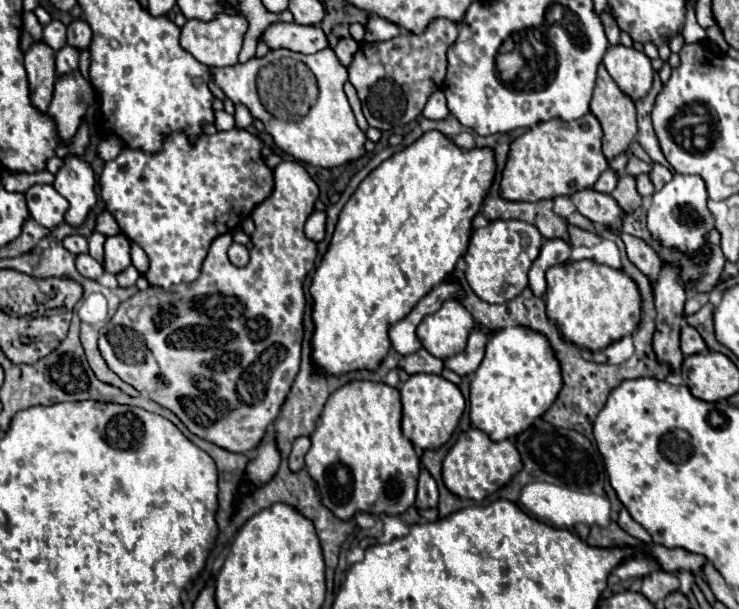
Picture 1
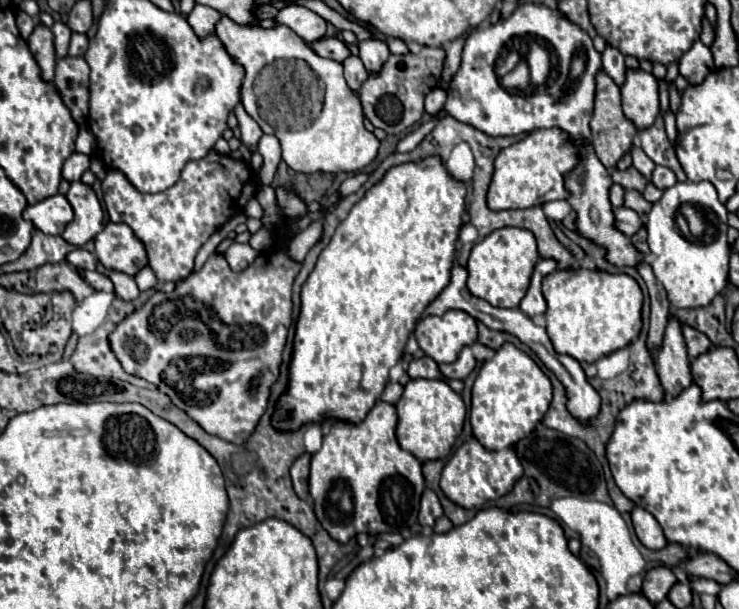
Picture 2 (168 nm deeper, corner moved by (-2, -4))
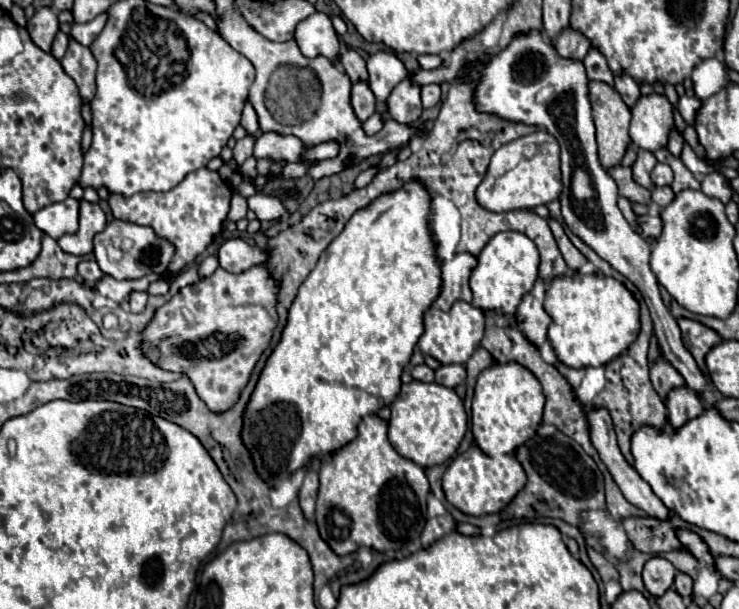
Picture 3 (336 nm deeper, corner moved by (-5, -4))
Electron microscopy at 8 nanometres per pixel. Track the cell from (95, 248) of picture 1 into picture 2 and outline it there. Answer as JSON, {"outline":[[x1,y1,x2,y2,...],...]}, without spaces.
{"outline":[[98,262,98,266,96,266,96,270,102,272,102,274,106,274,106,276,112,280,114,292,116,292,122,300,134,300,134,298,138,298,140,290,138,290,138,286,136,286,136,282,134,282,132,276,122,274,122,272,116,272,116,270,110,270,110,268,104,268,100,262]]}

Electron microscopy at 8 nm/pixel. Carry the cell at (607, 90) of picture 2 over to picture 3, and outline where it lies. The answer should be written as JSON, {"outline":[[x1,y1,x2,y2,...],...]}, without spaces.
{"outline":[[589,82,589,102,597,130,599,162,605,170,617,166,631,142,631,112,619,92,605,82]]}

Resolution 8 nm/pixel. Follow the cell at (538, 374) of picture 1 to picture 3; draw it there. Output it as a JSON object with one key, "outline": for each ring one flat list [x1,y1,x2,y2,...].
{"outline":[[493,364,487,370,483,370,477,378,477,386,471,406,471,432,475,436,477,446,491,458,511,454,521,444,525,444,529,438,535,436,537,426,543,418,543,404,545,398,541,396,541,386,537,384,537,378,519,364]]}

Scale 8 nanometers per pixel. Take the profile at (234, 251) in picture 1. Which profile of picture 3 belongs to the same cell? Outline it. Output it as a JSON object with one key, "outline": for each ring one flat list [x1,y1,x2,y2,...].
{"outline":[[229,238,225,240,217,250,219,266,231,274,241,274,249,270,251,266,261,264,265,256,261,256,261,248,249,246,241,238]]}

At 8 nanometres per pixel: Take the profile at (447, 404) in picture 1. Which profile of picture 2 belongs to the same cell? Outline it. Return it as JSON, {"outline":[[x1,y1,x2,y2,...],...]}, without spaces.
{"outline":[[416,378,404,386,404,394,396,404,398,410,398,428,396,436,404,450,414,454,420,462,446,458,456,442,456,436,462,432,466,406,444,380,424,380]]}

